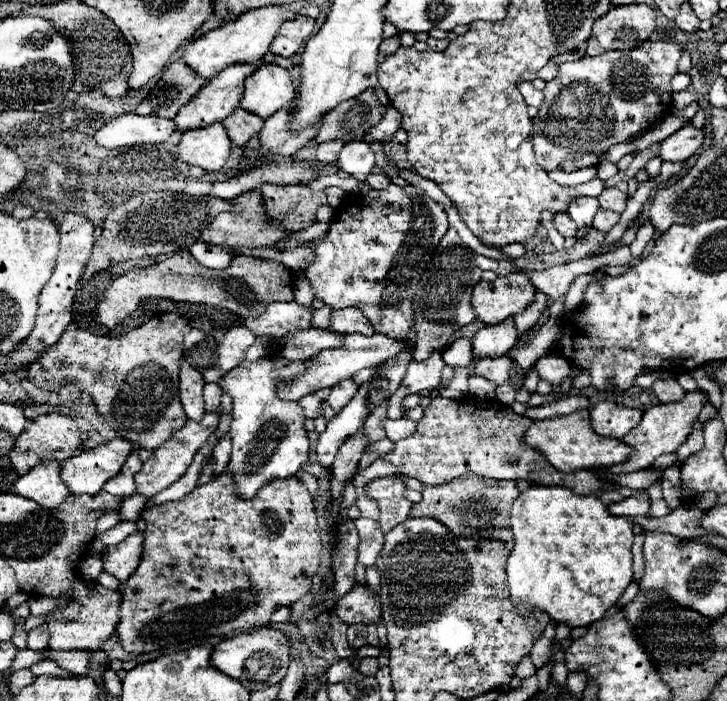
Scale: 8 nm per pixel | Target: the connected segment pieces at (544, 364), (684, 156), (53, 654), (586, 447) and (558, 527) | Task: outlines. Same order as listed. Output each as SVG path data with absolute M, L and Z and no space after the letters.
M551 352L537 360L539 376L549 380L551 384L559 384L563 378L567 378L569 368L571 368L571 362L567 362L563 356L559 356L559 352Z
M685 126L661 142L659 158L665 162L687 162L703 144L703 130Z
M51 650L47 652L47 658L55 660L59 666L73 674L85 674L89 664L87 650Z
M579 410L567 416L557 416L551 420L535 420L531 428L527 428L525 436L527 444L533 448L539 448L547 460L561 472L577 472L577 470L593 470L593 468L609 468L615 464L623 464L631 458L635 452L633 446L625 444L617 438L599 436L591 428L591 416L589 410Z
M531 484L521 492L511 508L511 528L515 534L515 546L507 560L507 578L513 604L521 614L541 608L557 622L569 622L571 626L589 626L603 618L603 614L619 600L625 588L633 582L631 570L631 544L633 544L633 520L627 516L613 516L609 504L623 502L625 498L617 490L597 490L591 496L579 496L571 488L539 486Z

